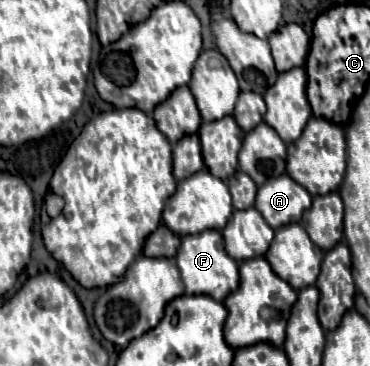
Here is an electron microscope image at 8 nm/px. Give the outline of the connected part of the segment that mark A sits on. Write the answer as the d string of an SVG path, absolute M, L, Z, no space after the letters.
M282 174L258 188L254 206L264 220L278 230L290 222L300 222L302 214L312 206L312 196L288 174Z

